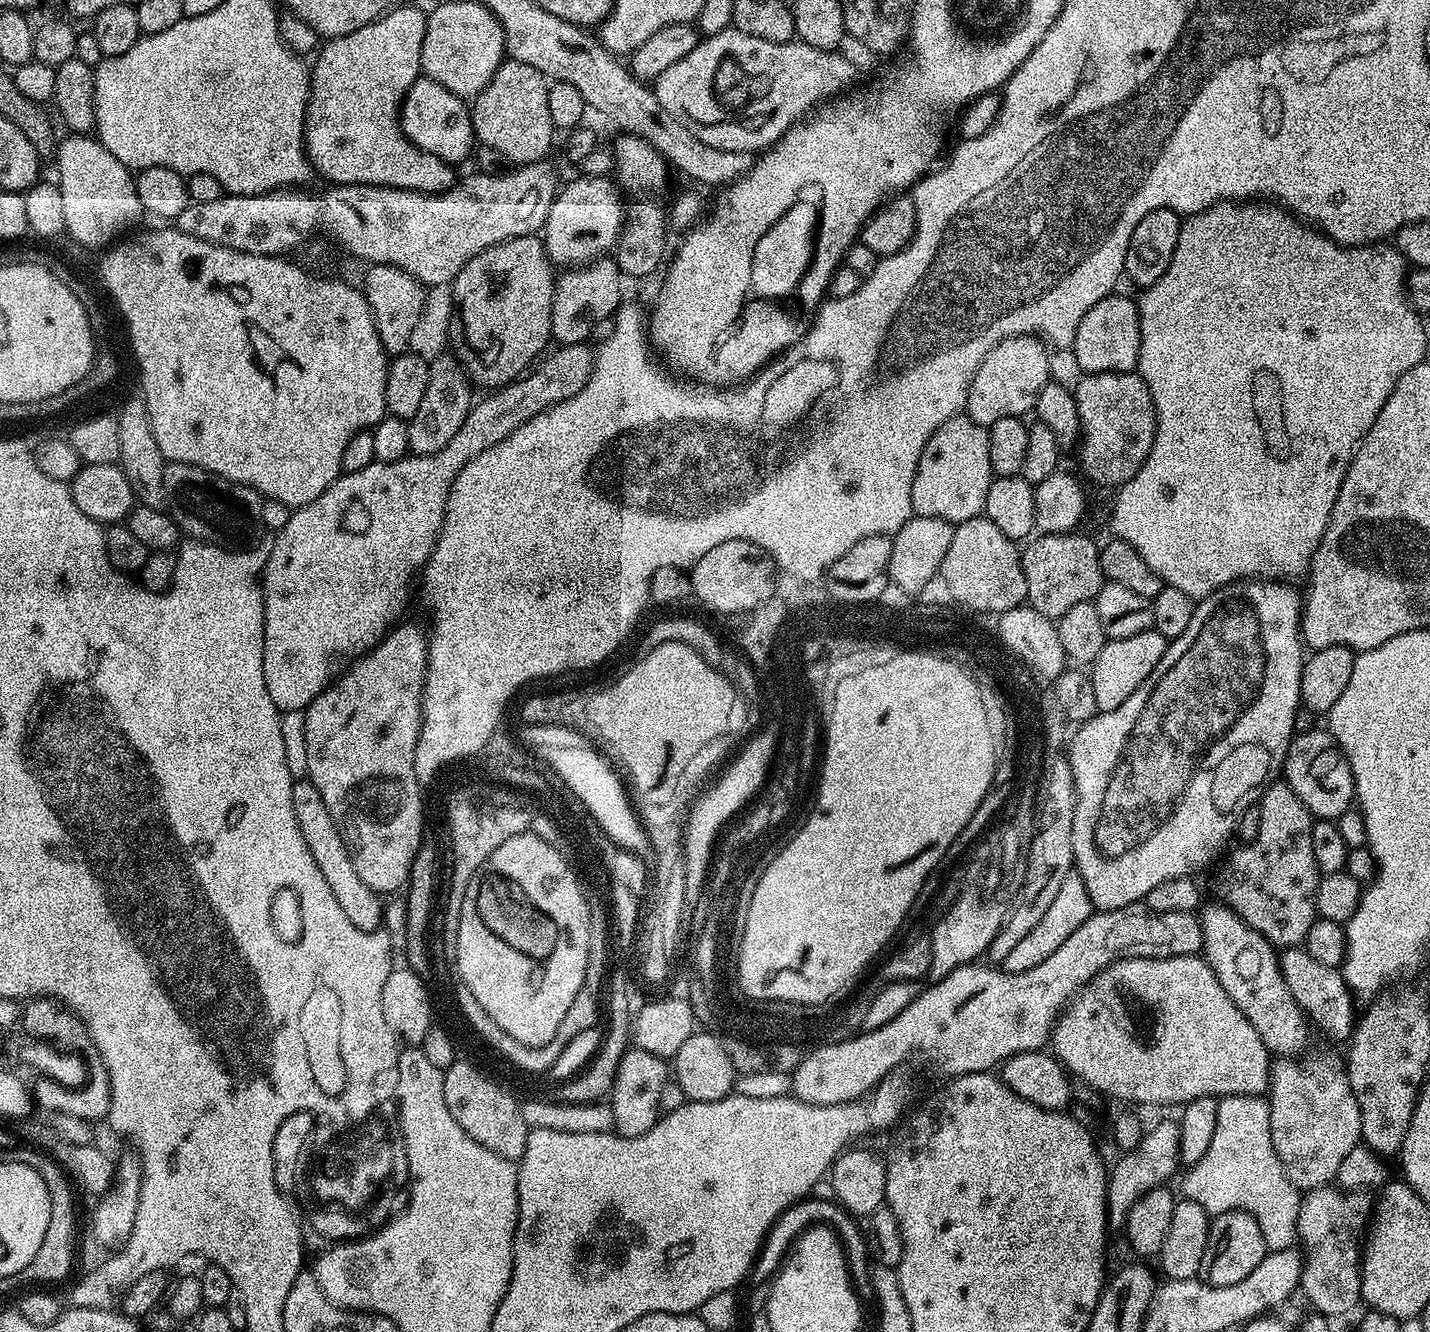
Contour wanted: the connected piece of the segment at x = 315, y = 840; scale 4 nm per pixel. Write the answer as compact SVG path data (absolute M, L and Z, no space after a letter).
M297 779L292 785L292 797L294 798L294 818L298 822L298 830L302 830L302 838L306 838L306 846L310 854L314 854L314 862L318 862L318 870L322 870L322 878L326 878L326 886L334 890L334 898L338 898L338 906L342 906L342 911L346 913L346 918L358 926L358 930L363 932L379 932L384 920L384 908L380 905L381 897L362 878L358 878L358 870L354 870L354 862L350 862L350 854L330 810L326 810L326 802L322 802L322 794L318 786L314 786L311 780Z

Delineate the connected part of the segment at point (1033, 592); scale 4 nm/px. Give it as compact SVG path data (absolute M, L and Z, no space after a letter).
M1076 530L1050 532L1037 535L1023 545L1020 565L1022 574L1026 574L1027 603L1047 620L1059 620L1066 610L1070 610L1070 606L1078 606L1078 602L1095 601L1098 590L1106 582L1098 544L1080 534Z

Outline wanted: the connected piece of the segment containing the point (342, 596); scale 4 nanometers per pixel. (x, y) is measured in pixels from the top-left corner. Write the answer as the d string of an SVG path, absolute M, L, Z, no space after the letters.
M587 343L559 345L555 349L556 352L552 353L544 362L542 360L532 371L517 380L513 380L511 384L495 389L492 393L485 395L488 397L481 401L479 399L476 403L473 403L471 410L468 411L466 422L462 422L462 427L458 429L458 434L454 434L454 438L450 438L450 442L446 446L442 446L442 450L438 450L429 456L409 454L404 459L393 464L377 462L366 466L366 470L341 474L336 477L336 481L317 500L309 504L303 504L301 508L293 511L290 522L286 522L286 526L282 526L282 530L275 533L273 540L276 541L273 542L272 548L270 547L268 560L264 563L264 571L262 573L262 591L264 593L262 670L266 678L266 690L270 694L274 706L279 708L281 713L307 709L308 705L314 702L314 698L321 696L328 689L329 684L343 676L356 663L359 657L376 647L384 639L389 629L401 619L399 616L403 614L404 607L408 604L408 595L412 592L412 579L415 576L417 579L421 575L423 566L430 558L430 554L436 545L438 534L442 530L448 495L452 489L454 478L460 473L462 466L466 466L466 462L478 458L478 454L490 450L490 446L502 442L502 438L514 434L514 430L518 430L518 426L530 422L530 418L542 414L550 406L557 405L558 402L572 398L574 394L578 394L578 391L582 390L592 376L595 355L593 349L588 347Z

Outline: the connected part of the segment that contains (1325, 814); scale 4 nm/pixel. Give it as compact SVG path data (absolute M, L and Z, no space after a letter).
M1313 730L1293 735L1282 769L1283 783L1298 794L1298 798L1318 820L1336 820L1347 808L1353 807L1356 787L1350 766L1327 730Z

